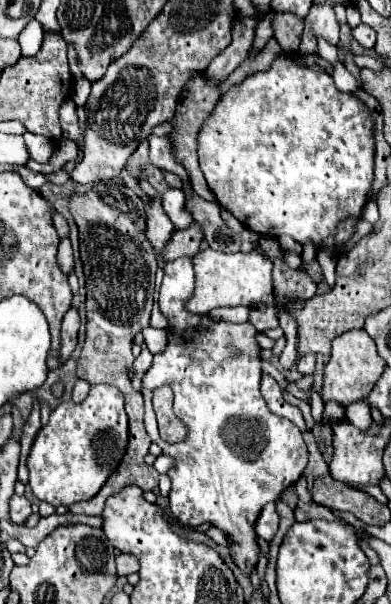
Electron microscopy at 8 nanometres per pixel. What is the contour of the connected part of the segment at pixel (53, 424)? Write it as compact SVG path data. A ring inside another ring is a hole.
M92 385L86 401L72 403L62 401L50 415L50 421L46 427L40 429L40 433L34 439L30 457L28 457L28 469L30 469L30 489L34 497L40 501L46 501L54 507L58 505L72 505L76 501L92 499L100 487L106 483L106 479L116 471L124 451L128 445L128 415L124 411L124 399L122 393L112 385Z

